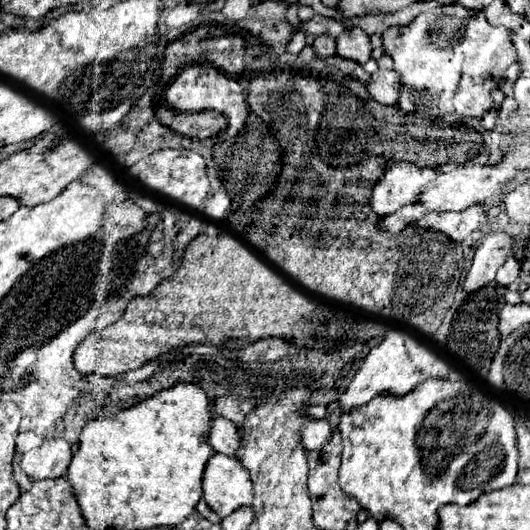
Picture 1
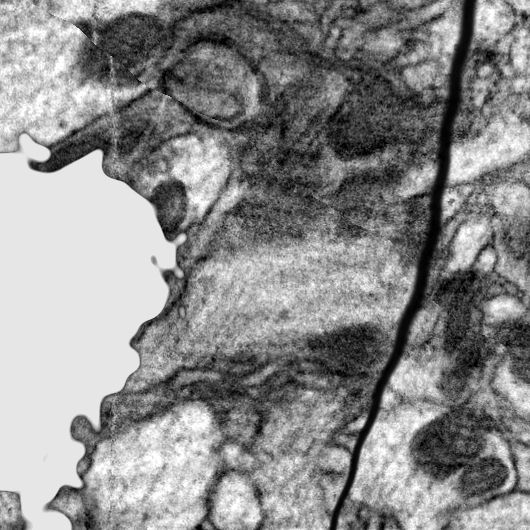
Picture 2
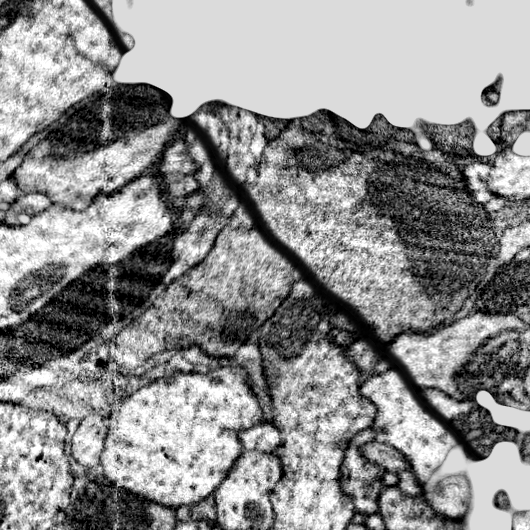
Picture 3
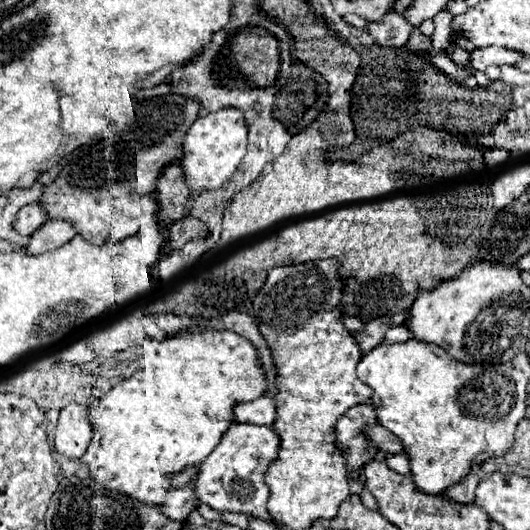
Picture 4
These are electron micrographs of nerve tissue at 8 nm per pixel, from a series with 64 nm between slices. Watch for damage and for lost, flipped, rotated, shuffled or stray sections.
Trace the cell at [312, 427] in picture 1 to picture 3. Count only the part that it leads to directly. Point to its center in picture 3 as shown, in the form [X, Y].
[376, 453]

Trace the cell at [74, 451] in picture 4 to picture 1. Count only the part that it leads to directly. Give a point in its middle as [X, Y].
[49, 462]

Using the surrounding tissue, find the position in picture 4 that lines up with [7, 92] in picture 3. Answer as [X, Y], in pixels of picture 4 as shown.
[9, 129]

